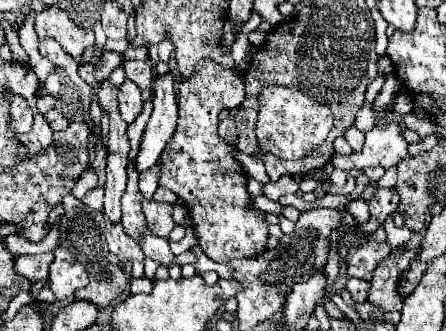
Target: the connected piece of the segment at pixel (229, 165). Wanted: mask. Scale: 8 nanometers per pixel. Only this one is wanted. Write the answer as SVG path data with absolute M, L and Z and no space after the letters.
M205 58L195 66L191 78L183 80L177 90L179 120L175 134L161 154L159 186L173 190L189 208L201 250L215 262L231 258L255 258L267 248L267 224L261 212L253 208L247 194L243 168L235 158L235 148L225 144L217 134L217 116L223 108L239 106L245 100L243 76Z

